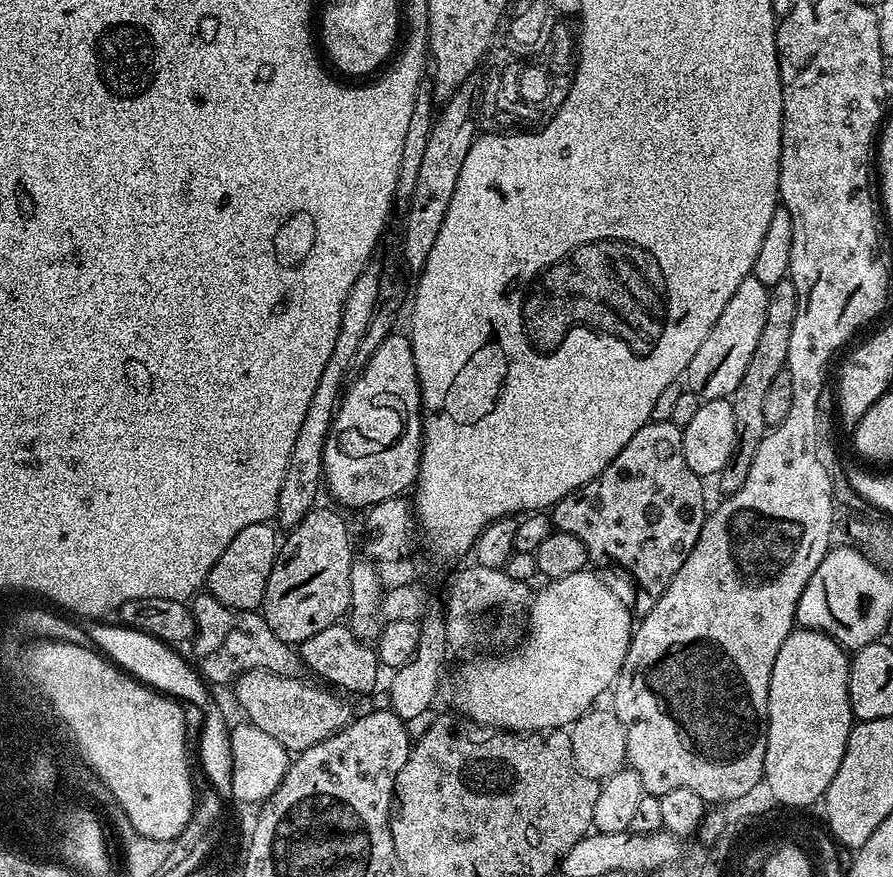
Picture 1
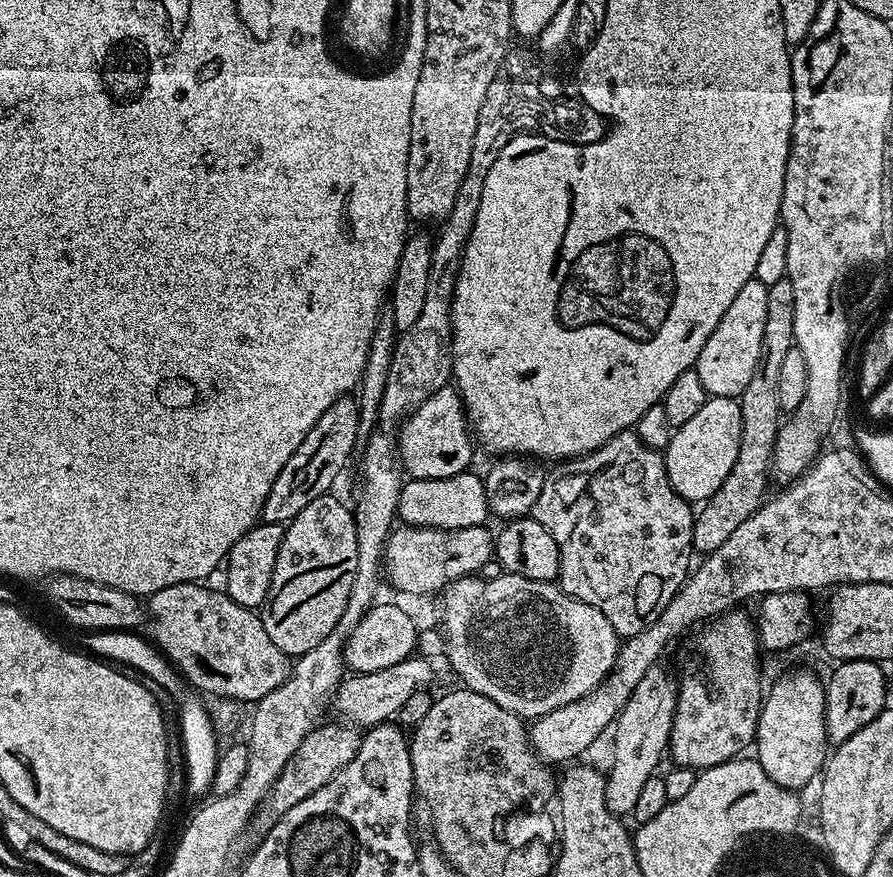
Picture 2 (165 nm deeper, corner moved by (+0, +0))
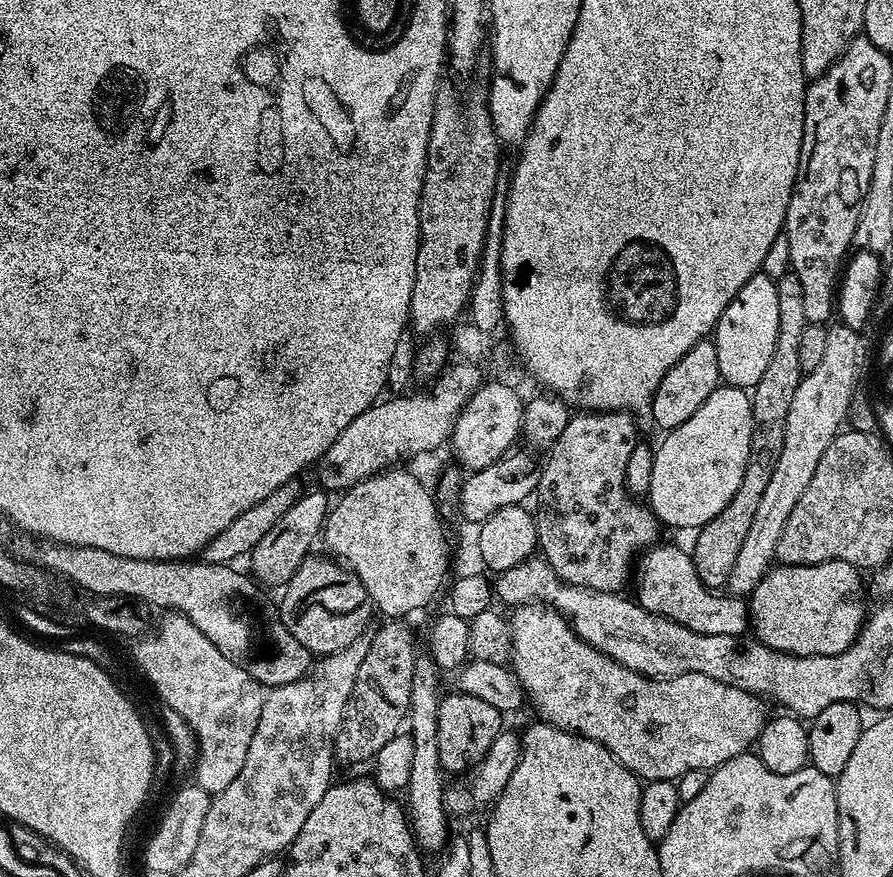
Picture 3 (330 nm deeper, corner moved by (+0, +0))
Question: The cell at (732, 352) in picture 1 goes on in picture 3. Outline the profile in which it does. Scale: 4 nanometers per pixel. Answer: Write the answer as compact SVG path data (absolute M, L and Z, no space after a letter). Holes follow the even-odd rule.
M757 274L734 294L730 306L722 310L722 318L718 318L714 329L714 343L718 350L718 370L721 381L730 388L751 390L766 374L766 366L770 366L770 358L774 355L774 342L778 342L778 290L776 282L763 274Z

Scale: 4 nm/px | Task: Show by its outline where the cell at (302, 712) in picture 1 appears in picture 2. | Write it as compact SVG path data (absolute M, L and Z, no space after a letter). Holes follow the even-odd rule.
M409 658L398 662L398 666L386 666L386 670L345 675L334 693L334 705L340 715L337 717L364 730L391 721L402 710L410 694L429 687L428 683L432 680L431 666L427 659Z

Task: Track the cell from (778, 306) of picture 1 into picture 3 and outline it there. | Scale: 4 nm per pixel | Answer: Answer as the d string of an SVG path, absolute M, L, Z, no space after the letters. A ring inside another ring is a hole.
M788 271L776 281L778 290L778 342L774 342L774 355L770 358L770 366L766 366L766 374L751 389L752 398L752 441L750 442L750 458L746 462L746 474L742 474L742 483L734 490L734 498L722 506L722 510L713 520L706 522L695 533L696 545L690 548L694 566L698 570L698 578L709 590L720 590L732 576L732 571L739 565L738 552L746 534L750 533L762 494L770 483L770 476L782 454L785 437L786 416L789 413L791 399L798 389L802 377L798 362L798 349L802 339L802 330L806 330L808 319L802 303L802 282L798 282L798 274Z

